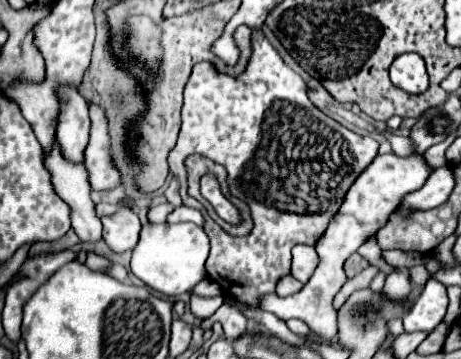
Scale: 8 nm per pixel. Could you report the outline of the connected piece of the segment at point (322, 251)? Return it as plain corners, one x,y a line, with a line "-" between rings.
377,155
373,163
357,177
349,193
345,195
345,203
341,205
337,217
333,217
329,229
323,233
321,241
317,241
315,249
321,257
319,267
315,269
313,277
309,283
295,295
289,297
265,297
261,301
261,309
275,313
279,319
301,319
309,325
315,337
321,341
329,341
337,335
337,317
333,309
333,297
348,280
343,265
347,258
372,235
384,227
389,221
389,215
401,205
407,193
417,191
423,187
423,183
429,179
433,173
433,167
425,161
425,155
409,155
409,157
399,157
399,155

